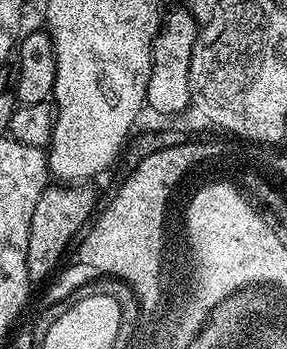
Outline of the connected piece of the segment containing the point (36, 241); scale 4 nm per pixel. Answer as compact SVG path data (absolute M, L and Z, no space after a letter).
M50 186L43 190L39 203L35 206L35 215L31 218L31 238L27 238L27 274L30 281L37 282L45 279L48 281L66 259L64 256L69 243L71 248L82 229L90 223L98 204L89 188L92 187Z

